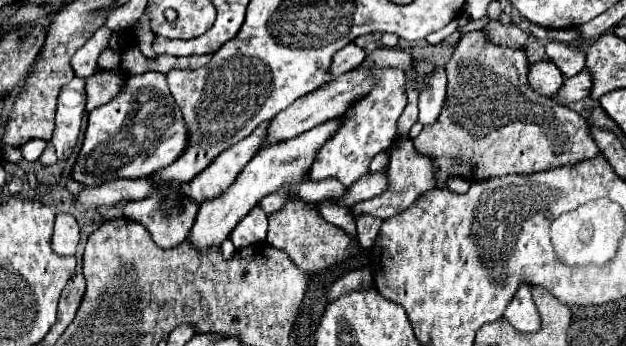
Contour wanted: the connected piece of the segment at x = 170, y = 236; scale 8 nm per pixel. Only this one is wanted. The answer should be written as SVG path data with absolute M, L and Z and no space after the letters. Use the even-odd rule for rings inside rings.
M164 188L158 194L152 194L146 200L140 202L128 202L124 206L124 216L130 220L136 220L140 224L144 224L148 228L148 232L152 234L154 242L160 248L174 248L176 244L180 244L182 240L188 238L194 222L196 222L196 212L198 212L198 204L194 204L192 200L188 200L186 196L182 196L176 188Z

